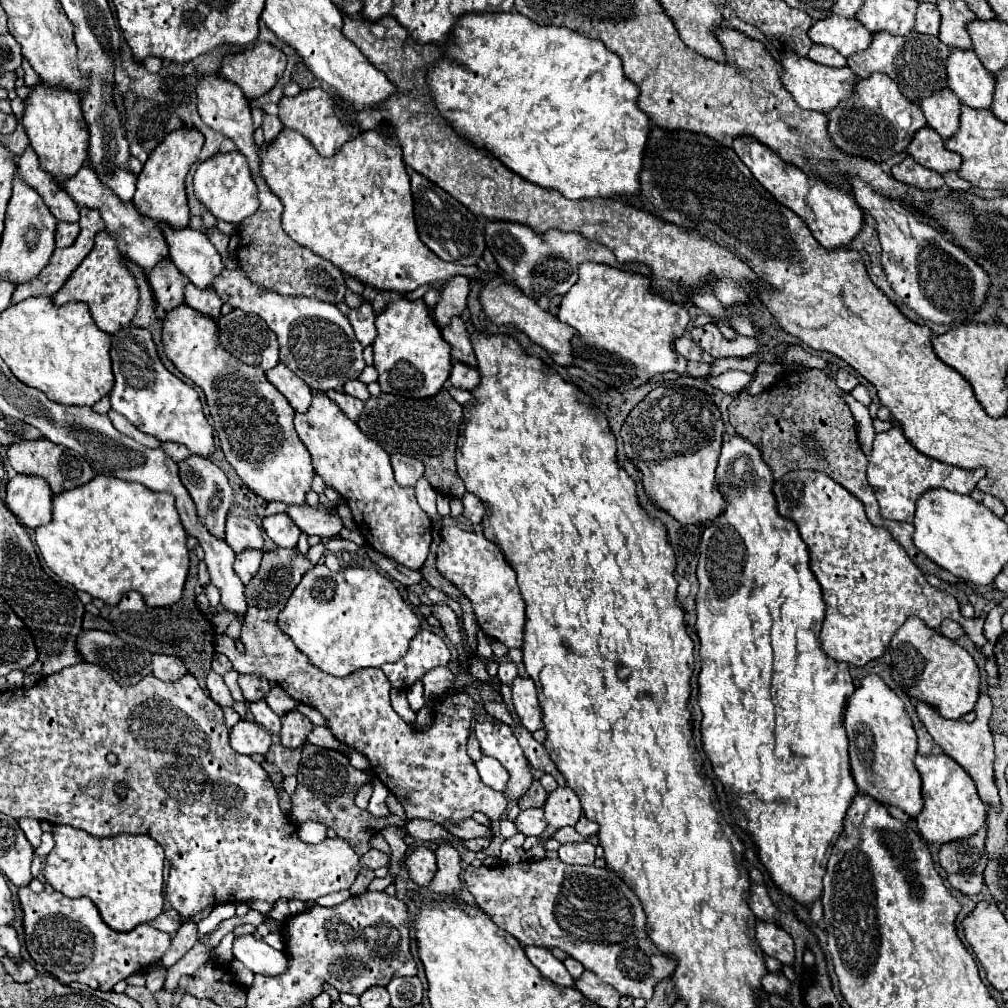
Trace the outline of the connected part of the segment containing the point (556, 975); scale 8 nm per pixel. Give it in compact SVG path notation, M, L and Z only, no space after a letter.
M524 947L528 959L532 961L532 965L552 983L556 985L564 985L564 987L572 987L574 981L570 979L570 973L566 971L564 963L558 961L550 949L542 949L542 947Z

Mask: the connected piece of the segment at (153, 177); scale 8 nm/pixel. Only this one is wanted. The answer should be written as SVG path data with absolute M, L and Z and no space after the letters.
M188 127L180 131L170 131L162 139L162 143L156 145L156 149L148 155L148 161L142 167L142 173L138 175L134 205L140 215L146 215L156 223L168 223L174 229L182 229L188 225L190 213L188 213L184 179L190 167L196 163L202 145L204 145L204 135L198 129L188 129Z

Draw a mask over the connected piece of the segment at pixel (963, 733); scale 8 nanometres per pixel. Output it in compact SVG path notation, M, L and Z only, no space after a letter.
M981 692L974 710L976 710L976 721L974 723L964 723L964 721L942 719L938 713L934 713L932 707L926 707L926 703L916 705L916 713L918 713L920 721L926 725L932 739L942 747L942 751L948 757L952 757L962 769L966 769L966 773L976 783L980 799L988 807L1000 811L1000 795L998 795L998 789L996 789L994 767L992 767L992 763L994 763L994 745L992 745L992 733L990 733L990 727L988 727L988 719L990 719L990 713L992 713L990 697Z

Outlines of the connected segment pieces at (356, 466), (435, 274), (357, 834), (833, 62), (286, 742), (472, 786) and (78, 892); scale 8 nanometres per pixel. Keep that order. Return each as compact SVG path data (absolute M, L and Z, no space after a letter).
M324 393L314 395L310 411L306 411L306 415L296 415L294 425L300 441L312 455L314 471L348 503L366 543L374 551L384 553L388 559L394 559L408 569L420 569L428 557L432 521L418 507L414 491L402 489L394 481L390 455L378 447L378 443L362 435L358 425L350 421Z
M284 129L274 141L260 151L260 175L270 191L282 201L282 229L302 247L328 259L344 273L358 277L362 283L380 291L408 293L420 285L438 281L448 283L454 275L478 277L478 267L464 267L460 263L446 263L438 259L418 237L410 177L402 161L400 145L394 137L384 137L378 131L364 131L342 145L332 157L320 157L318 151L296 131Z
M302 747L302 761L298 769L298 787L292 799L292 817L300 823L304 821L318 821L330 829L336 831L336 835L344 837L350 847L362 857L370 851L370 837L386 827L398 827L404 829L406 823L396 817L394 813L388 813L386 817L374 817L370 811L360 809L354 803L354 797L362 785L366 785L372 777L368 771L358 771L350 765L348 757L338 755L336 751L324 751L320 747Z
M812 45L808 51L808 57L820 65L846 67L846 59L842 55L838 55L838 51L834 51L832 47L826 47L826 45Z
M298 709L288 711L280 719L282 719L282 729L280 729L282 745L288 747L288 749L302 747L304 741L306 741L306 735L314 729L310 719L306 715L302 715Z
M276 547L274 551L264 551L258 573L246 585L248 613L246 613L246 623L242 625L242 635L240 635L244 653L238 653L238 649L234 649L234 641L226 635L216 637L216 651L224 653L232 661L234 671L264 675L268 681L278 683L290 697L320 711L322 717L326 719L326 727L332 731L332 735L340 743L346 743L348 747L352 747L368 757L374 775L398 797L408 819L432 819L436 823L446 823L446 821L456 823L456 821L462 821L462 819L470 817L472 813L480 811L480 813L488 815L490 821L498 821L506 813L508 801L500 791L494 791L480 783L474 761L466 753L466 739L470 735L470 725L474 719L474 699L470 699L466 693L446 693L432 707L434 723L432 723L430 731L422 733L416 727L406 725L398 717L398 713L392 709L392 705L390 705L390 689L392 687L390 687L390 681L386 679L386 675L382 673L382 669L354 671L354 675L348 675L346 679L326 675L324 671L310 667L310 663L306 663L306 657L296 651L294 643L290 643L286 639L286 635L282 635L282 631L278 631L278 625L276 625L278 611L282 611L282 607L286 605L286 599L292 595L292 591L300 583L302 575L310 567L312 567L312 563L296 547L294 549Z
M54 825L54 849L46 857L46 881L66 897L88 897L98 907L102 921L114 931L132 931L140 923L150 923L164 911L164 851L148 835L118 835L114 839L94 839L68 825Z

